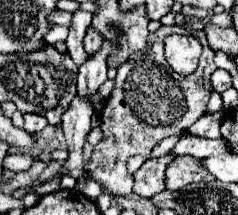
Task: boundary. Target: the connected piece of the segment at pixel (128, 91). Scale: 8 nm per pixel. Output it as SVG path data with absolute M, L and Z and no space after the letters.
M161 26L147 40L147 48L129 56L127 62L119 64L115 76L115 88L105 100L101 112L103 140L93 148L87 172L113 196L133 194L133 176L127 172L127 158L133 154L151 154L151 150L167 136L181 134L205 114L207 100L211 96L209 76L217 70L213 56L215 52L207 46L201 32L197 36L203 40L203 54L195 74L181 76L171 70L163 56L163 42L169 34L177 34L177 26Z

